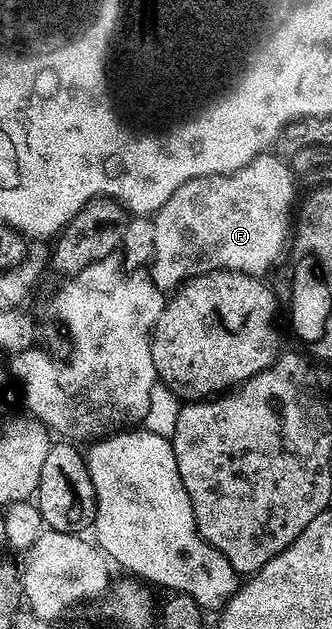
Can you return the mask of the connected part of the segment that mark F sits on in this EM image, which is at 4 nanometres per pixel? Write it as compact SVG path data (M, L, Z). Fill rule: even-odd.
M269 151L262 153L250 163L246 163L246 167L242 167L233 173L219 173L213 177L199 177L198 179L190 179L186 184L180 185L178 191L174 191L174 195L170 195L170 199L166 199L166 203L152 217L154 223L154 255L150 262L150 279L161 291L175 291L180 288L181 284L190 280L192 277L197 277L203 273L210 271L218 271L219 269L233 269L239 273L245 273L251 277L263 278L264 272L271 267L276 261L276 256L280 253L280 248L284 245L284 236L289 236L290 233L290 217L288 221L288 212L293 212L294 201L292 205L292 196L296 193L296 185L291 164L287 160L284 161L280 157L275 157L275 152Z

